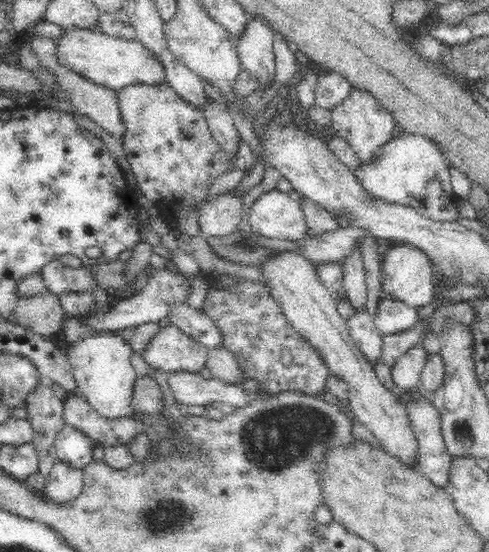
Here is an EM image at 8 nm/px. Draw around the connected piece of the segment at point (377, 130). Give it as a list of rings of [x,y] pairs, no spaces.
[[[353,88],[351,94],[330,109],[332,116],[333,136],[347,142],[357,159],[365,165],[371,165],[373,160],[380,155],[384,145],[393,138],[394,120],[382,107],[382,104],[373,98],[366,90]]]

